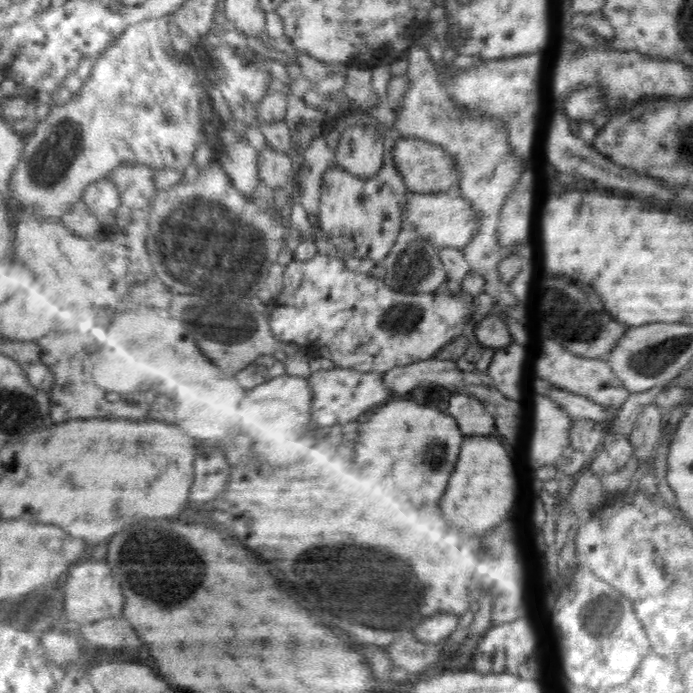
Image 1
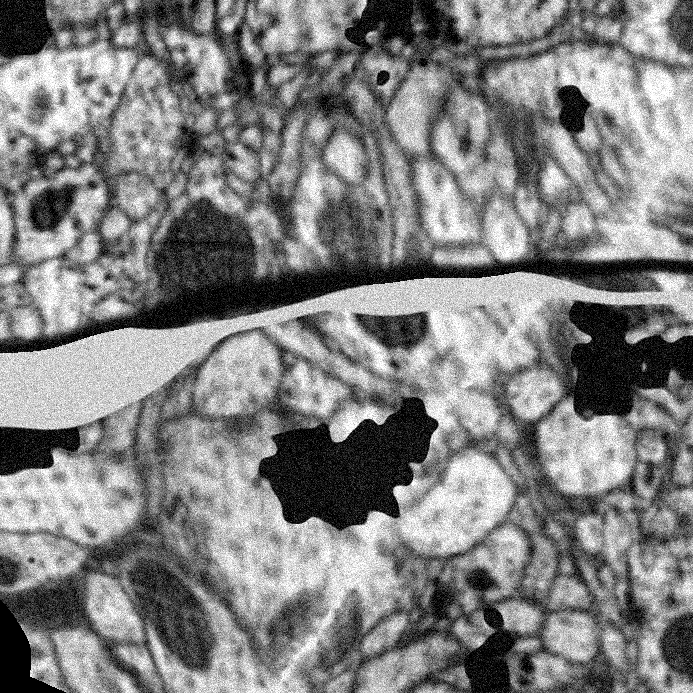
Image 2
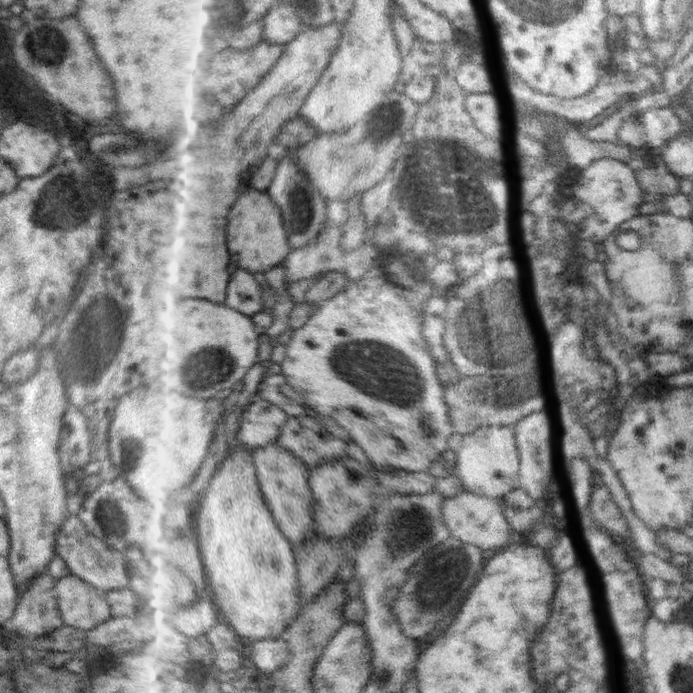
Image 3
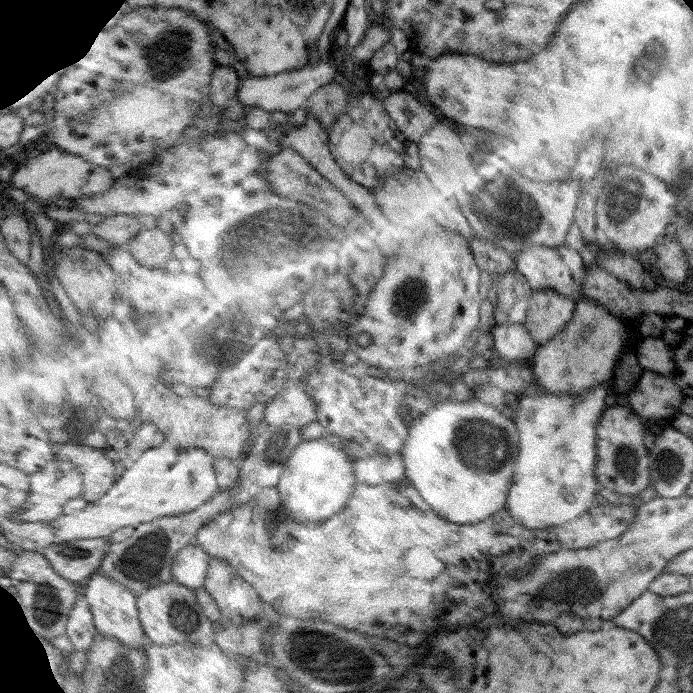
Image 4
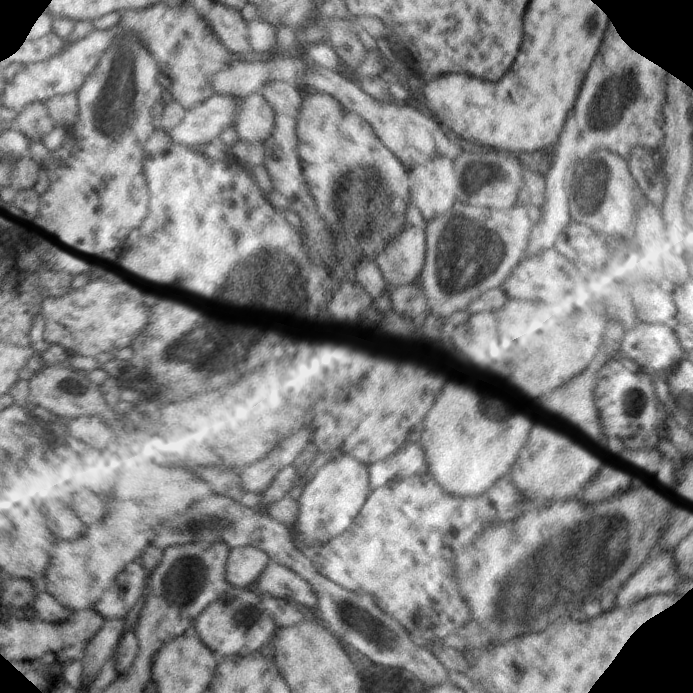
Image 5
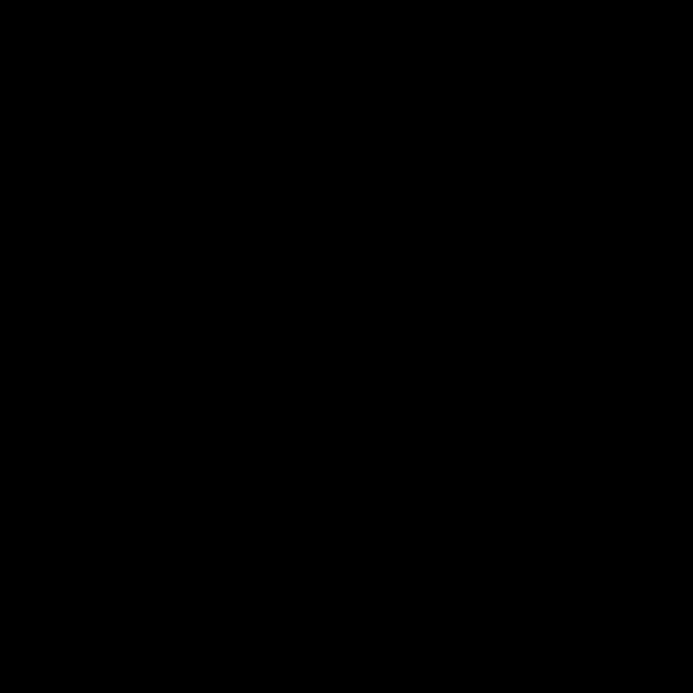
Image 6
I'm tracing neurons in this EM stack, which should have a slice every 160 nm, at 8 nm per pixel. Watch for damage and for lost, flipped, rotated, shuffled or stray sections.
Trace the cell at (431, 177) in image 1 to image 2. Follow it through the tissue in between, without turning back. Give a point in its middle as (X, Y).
(442, 208)

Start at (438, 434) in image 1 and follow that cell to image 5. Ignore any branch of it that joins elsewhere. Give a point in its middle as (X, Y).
(479, 424)

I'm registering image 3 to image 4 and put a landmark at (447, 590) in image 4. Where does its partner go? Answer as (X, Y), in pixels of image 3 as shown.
(113, 255)

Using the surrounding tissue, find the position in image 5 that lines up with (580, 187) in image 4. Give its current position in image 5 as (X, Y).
(536, 188)

